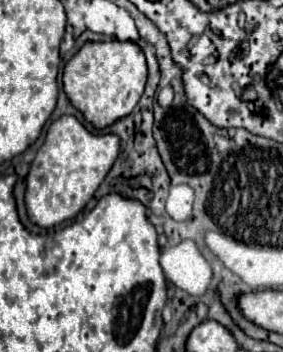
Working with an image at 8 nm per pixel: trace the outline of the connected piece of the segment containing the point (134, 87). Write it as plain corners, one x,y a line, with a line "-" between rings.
131,41
87,43
63,69
63,89
71,105
83,113
95,129
107,129
115,121
131,115
139,103
147,81
147,63
139,45

